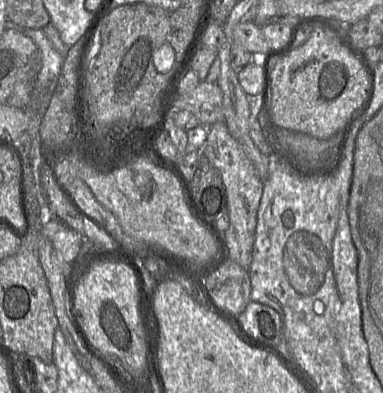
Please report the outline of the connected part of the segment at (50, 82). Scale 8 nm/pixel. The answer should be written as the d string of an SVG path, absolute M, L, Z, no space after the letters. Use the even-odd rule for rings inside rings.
M23 29L22 31L32 39L42 56L42 67L38 73L34 90L54 92L64 57L52 47L43 29Z

